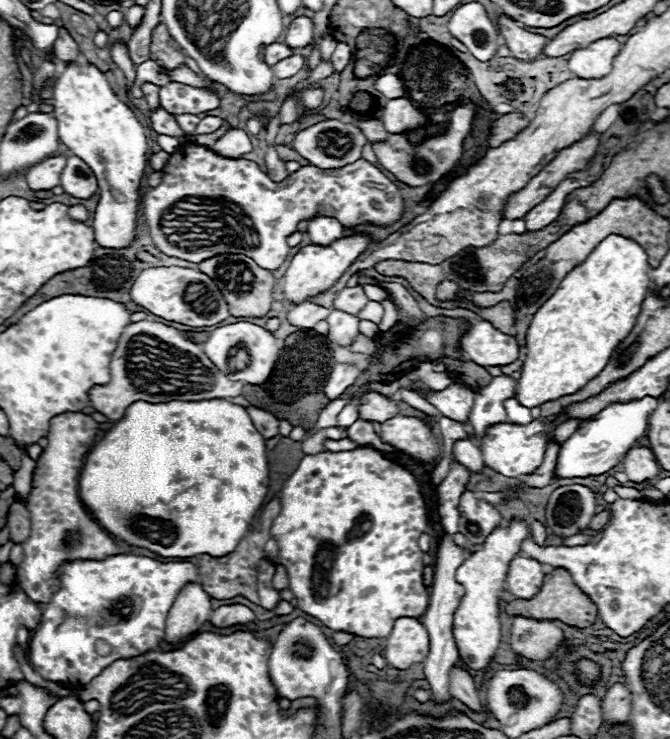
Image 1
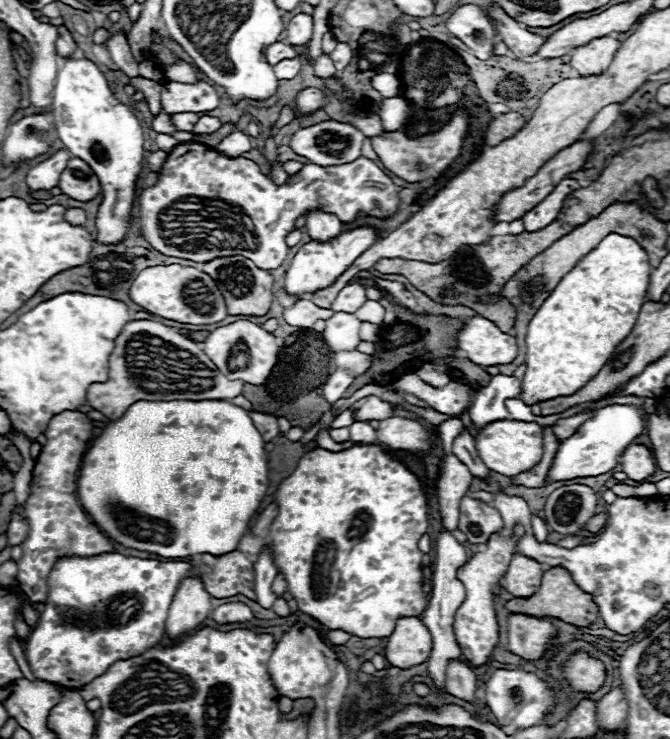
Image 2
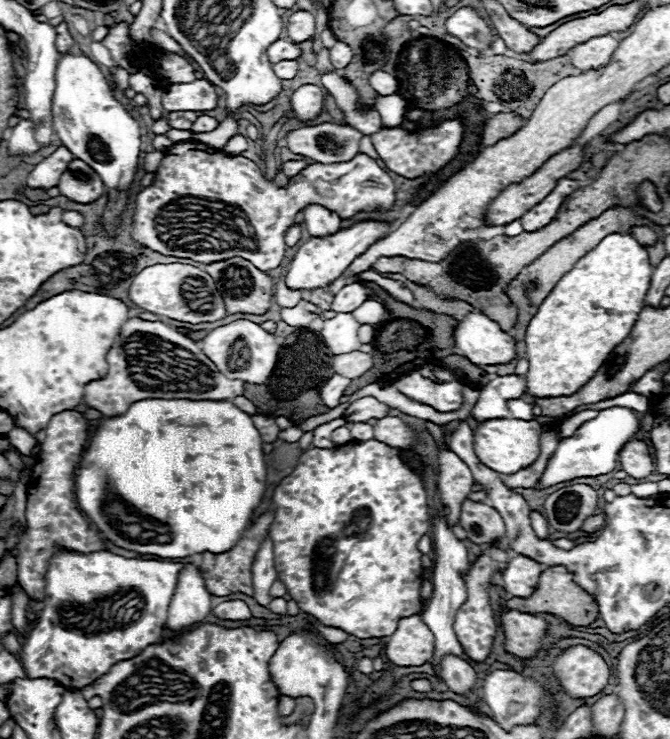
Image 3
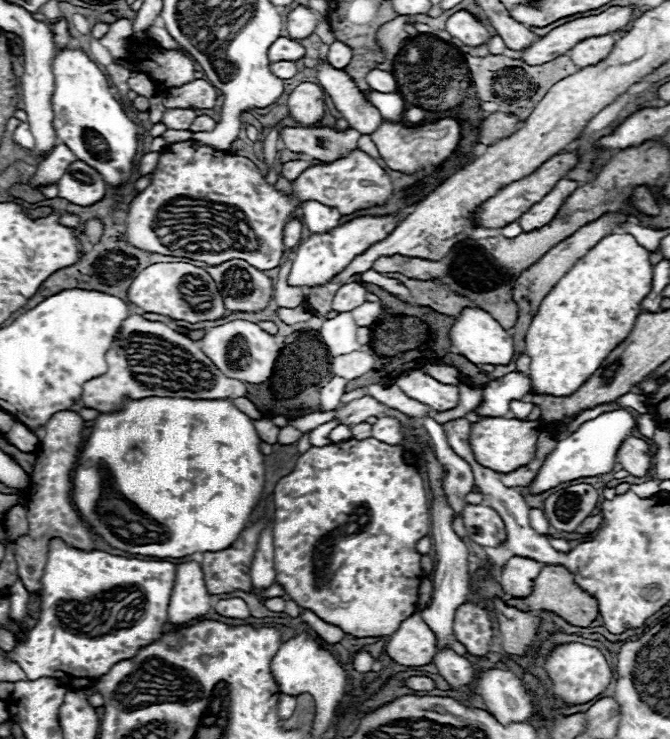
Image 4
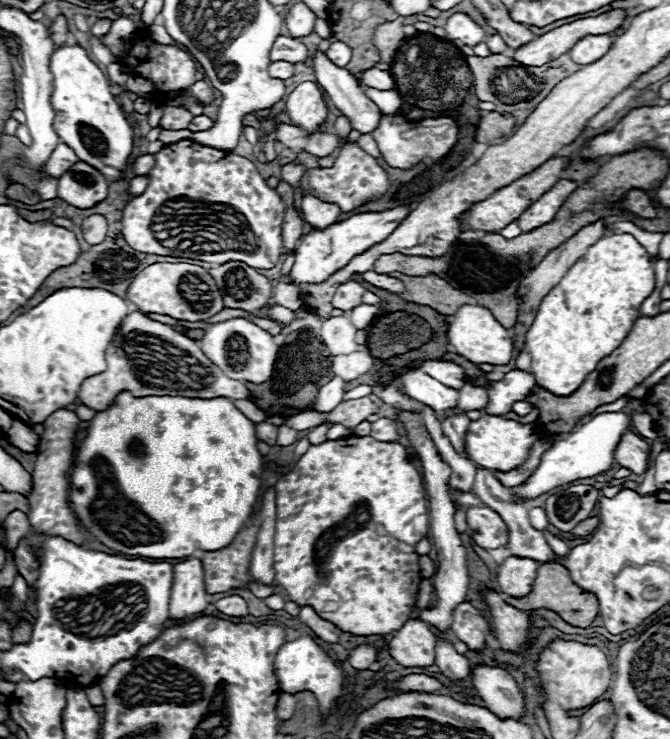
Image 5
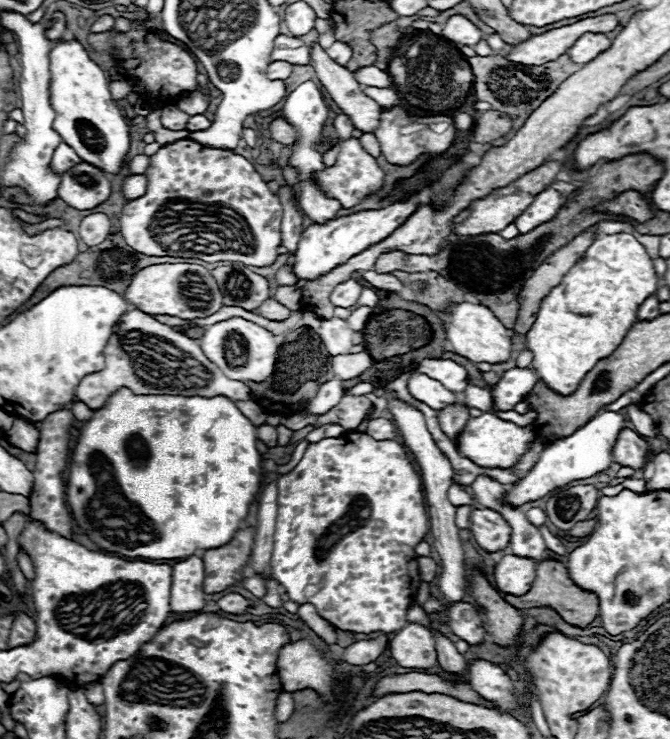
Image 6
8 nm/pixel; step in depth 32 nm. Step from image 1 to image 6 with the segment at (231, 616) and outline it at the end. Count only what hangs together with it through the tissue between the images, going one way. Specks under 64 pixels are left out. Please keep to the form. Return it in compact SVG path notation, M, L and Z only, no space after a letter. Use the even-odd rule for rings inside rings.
M228 594L228 596L218 600L218 608L226 614L246 614L248 600L240 594Z

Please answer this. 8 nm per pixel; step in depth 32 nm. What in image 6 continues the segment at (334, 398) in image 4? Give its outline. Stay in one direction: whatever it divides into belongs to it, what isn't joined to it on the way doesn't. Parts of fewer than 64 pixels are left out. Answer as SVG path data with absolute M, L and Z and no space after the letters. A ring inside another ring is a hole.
M332 378L330 382L322 384L322 388L318 390L318 394L304 406L304 412L312 412L312 414L324 414L330 408L334 408L334 404L338 404L344 396L344 388L342 388L342 380L340 378Z

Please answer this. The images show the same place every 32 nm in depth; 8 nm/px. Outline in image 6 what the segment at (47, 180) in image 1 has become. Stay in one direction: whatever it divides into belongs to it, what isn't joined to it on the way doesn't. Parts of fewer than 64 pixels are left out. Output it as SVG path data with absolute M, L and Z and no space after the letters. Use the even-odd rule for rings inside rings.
M58 144L58 148L54 150L54 156L52 156L52 160L50 160L50 170L52 172L58 172L58 174L62 174L62 172L66 172L66 168L72 168L74 164L80 164L82 160L78 158L78 154L68 146L68 144Z

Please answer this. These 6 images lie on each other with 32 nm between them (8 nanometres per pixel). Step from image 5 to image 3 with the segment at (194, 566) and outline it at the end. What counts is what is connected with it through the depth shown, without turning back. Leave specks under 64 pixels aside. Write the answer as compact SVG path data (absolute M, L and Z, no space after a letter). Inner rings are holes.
M188 564L176 584L176 592L168 608L166 626L172 634L190 630L200 624L210 614L210 610L210 594L204 586L204 580L198 568L194 564Z

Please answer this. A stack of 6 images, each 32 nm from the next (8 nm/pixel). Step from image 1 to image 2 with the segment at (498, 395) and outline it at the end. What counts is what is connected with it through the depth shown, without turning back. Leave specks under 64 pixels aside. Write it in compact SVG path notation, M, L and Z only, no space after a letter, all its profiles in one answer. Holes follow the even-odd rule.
M494 376L488 386L480 388L474 404L470 408L470 420L478 428L490 424L490 420L508 420L508 410L504 402L508 398L518 398L520 380L514 376Z

